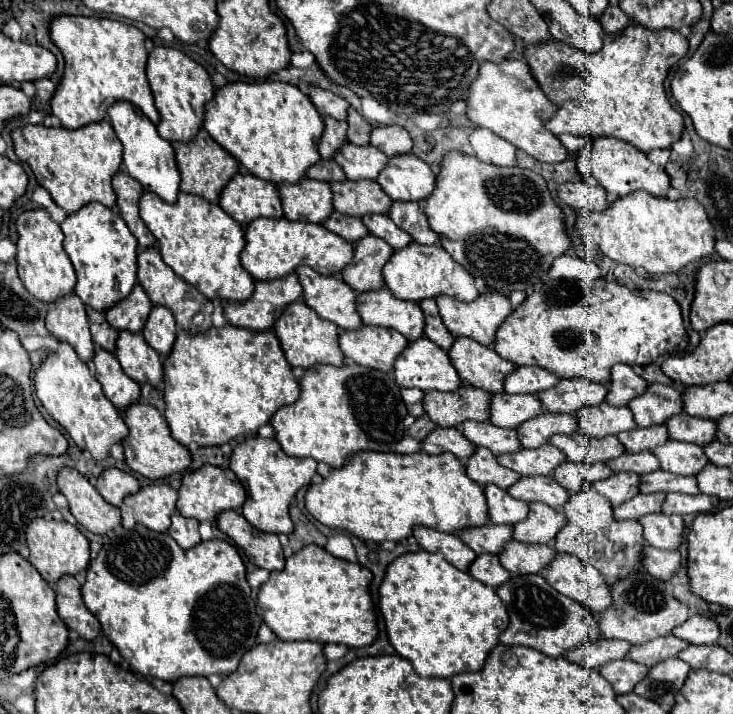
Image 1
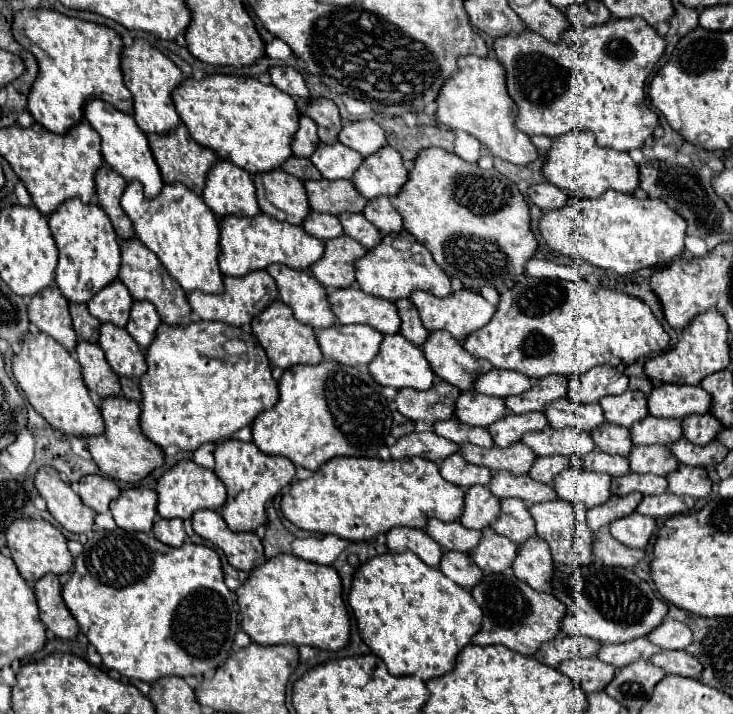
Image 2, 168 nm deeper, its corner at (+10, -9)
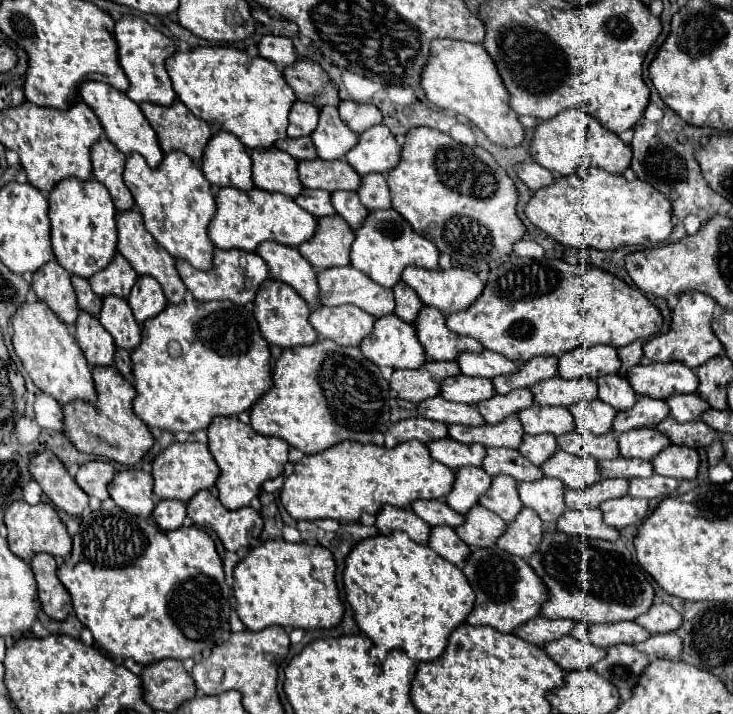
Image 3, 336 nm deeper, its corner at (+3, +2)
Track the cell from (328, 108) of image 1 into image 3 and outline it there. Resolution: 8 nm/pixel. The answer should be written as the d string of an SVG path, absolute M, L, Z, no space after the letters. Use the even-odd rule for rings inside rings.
M271 34L265 36L259 42L259 52L263 58L271 60L273 64L277 64L281 68L297 62L297 52L295 52L291 40L285 36L271 36Z

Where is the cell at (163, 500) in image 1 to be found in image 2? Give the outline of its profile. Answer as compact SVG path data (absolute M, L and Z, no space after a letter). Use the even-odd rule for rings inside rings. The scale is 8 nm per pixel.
M132 487L110 503L112 517L120 529L150 531L156 519L156 493L146 487Z

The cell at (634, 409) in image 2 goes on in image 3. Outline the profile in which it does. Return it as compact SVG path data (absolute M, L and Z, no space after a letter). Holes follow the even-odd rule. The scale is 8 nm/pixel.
M601 376L599 384L599 400L611 404L615 410L633 408L637 402L637 392L631 388L627 378L623 376Z

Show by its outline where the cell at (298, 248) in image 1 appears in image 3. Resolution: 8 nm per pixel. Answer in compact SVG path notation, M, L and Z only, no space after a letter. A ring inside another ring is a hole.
M221 188L215 200L217 212L209 224L209 236L213 244L221 250L239 248L255 252L255 248L265 240L297 248L299 244L311 240L311 236L315 236L317 232L317 220L307 210L297 206L295 200L283 194L263 192L259 188L253 188L251 192L235 192L233 188Z

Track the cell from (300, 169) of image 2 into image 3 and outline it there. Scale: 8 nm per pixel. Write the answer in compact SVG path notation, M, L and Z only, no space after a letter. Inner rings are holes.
M289 138L289 140L277 140L275 146L287 154L291 154L297 162L301 160L315 160L317 152L311 142L311 138Z

